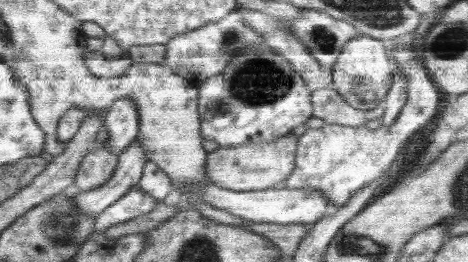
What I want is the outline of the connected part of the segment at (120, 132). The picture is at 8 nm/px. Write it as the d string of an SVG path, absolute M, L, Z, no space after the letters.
M126 95L118 98L105 114L103 128L108 131L108 138L103 144L116 154L124 151L137 138L138 120L137 105L132 97Z

